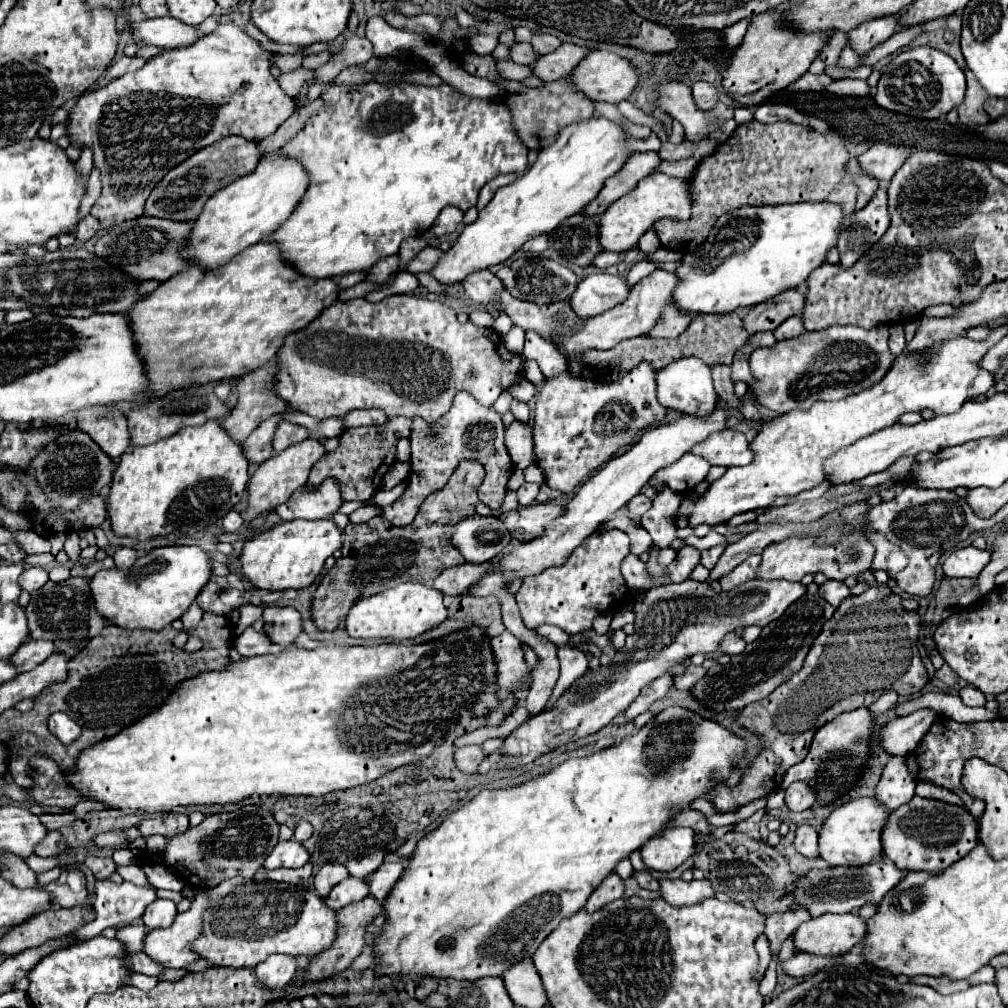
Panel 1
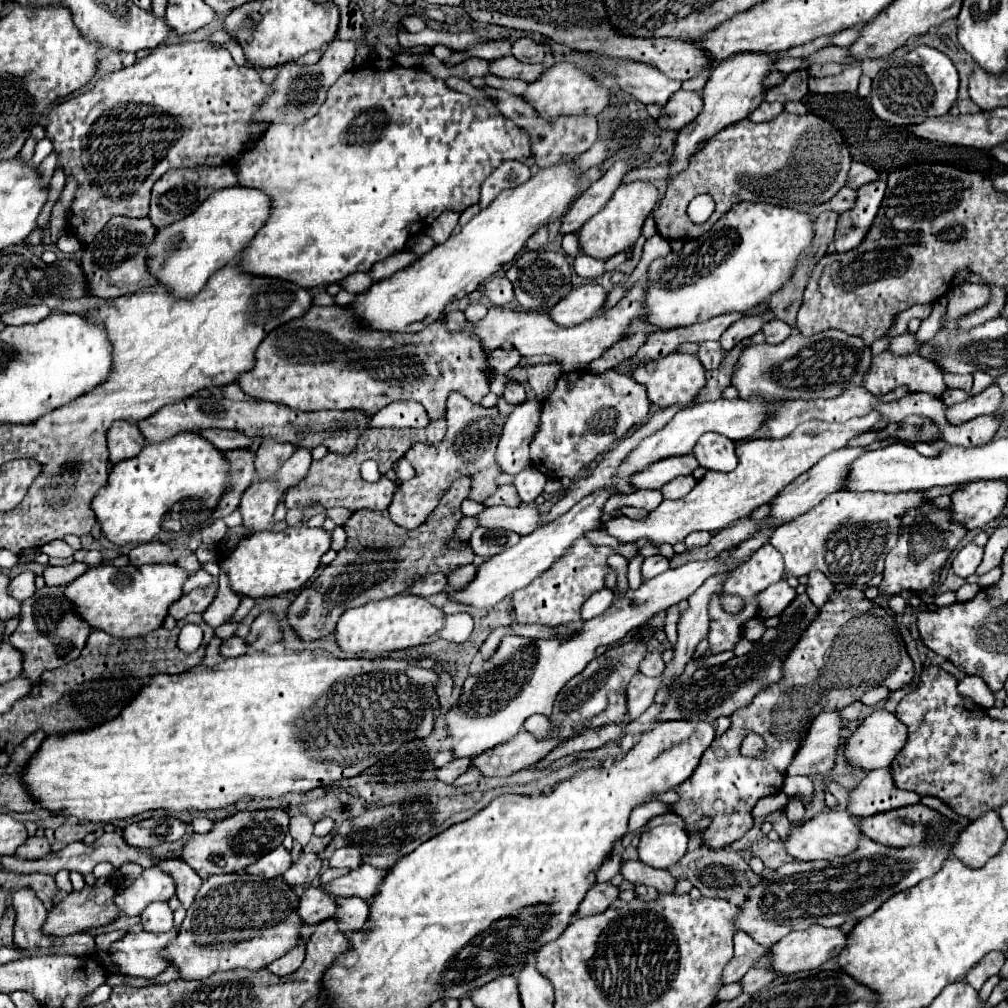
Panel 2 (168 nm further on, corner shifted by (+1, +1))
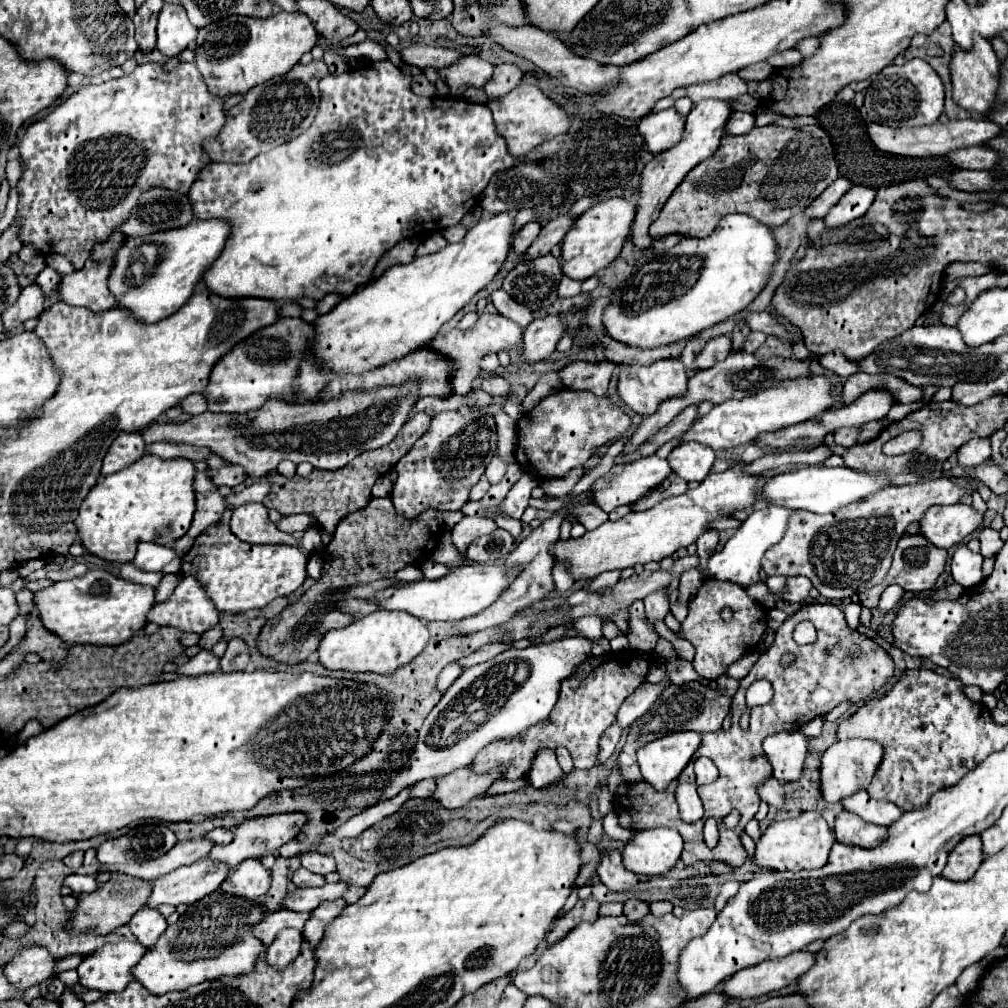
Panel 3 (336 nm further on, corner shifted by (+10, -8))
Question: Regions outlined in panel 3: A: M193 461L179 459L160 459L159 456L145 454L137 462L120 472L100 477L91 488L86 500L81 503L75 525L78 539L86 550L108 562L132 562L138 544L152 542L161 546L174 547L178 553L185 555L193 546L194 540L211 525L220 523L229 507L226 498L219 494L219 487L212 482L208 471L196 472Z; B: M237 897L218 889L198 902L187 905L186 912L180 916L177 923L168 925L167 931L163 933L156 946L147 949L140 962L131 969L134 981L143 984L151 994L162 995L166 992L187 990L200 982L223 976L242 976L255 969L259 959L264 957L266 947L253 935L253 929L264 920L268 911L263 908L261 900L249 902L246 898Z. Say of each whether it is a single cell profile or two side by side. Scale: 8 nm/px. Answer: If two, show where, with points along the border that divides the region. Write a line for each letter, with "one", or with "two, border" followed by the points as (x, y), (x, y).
A: two, border (196, 472), (193, 478), (195, 509), (188, 529), (174, 546)
B: one

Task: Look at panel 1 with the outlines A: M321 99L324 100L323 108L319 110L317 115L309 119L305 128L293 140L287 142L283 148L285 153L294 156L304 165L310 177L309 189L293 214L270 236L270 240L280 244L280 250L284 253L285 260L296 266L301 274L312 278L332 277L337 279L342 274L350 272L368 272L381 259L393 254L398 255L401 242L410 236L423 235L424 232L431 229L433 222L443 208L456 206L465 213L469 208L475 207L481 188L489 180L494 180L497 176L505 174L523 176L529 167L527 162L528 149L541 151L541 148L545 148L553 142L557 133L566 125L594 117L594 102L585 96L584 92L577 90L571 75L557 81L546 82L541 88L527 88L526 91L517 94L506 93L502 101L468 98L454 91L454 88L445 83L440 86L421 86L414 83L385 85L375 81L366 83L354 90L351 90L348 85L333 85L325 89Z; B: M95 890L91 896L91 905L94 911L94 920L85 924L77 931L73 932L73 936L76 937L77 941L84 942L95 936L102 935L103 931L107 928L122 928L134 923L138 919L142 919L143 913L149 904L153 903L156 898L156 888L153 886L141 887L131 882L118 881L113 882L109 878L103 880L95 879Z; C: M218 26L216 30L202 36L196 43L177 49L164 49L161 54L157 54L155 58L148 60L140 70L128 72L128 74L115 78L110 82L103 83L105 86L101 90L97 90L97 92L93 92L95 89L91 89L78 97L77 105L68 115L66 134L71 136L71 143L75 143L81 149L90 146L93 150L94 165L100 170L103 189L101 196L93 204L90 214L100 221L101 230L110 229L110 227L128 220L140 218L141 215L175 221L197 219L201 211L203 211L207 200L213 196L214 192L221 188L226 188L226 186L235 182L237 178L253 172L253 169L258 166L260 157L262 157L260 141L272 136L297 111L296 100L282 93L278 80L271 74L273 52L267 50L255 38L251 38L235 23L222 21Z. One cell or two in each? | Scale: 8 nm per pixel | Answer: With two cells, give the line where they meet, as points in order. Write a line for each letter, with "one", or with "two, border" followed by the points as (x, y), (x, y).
A: two, border (503, 100), (503, 103), (510, 111), (512, 125), (527, 149)
B: one
C: two, border (259, 141), (232, 134), (195, 151), (175, 165), (152, 188), (143, 206), (144, 214)

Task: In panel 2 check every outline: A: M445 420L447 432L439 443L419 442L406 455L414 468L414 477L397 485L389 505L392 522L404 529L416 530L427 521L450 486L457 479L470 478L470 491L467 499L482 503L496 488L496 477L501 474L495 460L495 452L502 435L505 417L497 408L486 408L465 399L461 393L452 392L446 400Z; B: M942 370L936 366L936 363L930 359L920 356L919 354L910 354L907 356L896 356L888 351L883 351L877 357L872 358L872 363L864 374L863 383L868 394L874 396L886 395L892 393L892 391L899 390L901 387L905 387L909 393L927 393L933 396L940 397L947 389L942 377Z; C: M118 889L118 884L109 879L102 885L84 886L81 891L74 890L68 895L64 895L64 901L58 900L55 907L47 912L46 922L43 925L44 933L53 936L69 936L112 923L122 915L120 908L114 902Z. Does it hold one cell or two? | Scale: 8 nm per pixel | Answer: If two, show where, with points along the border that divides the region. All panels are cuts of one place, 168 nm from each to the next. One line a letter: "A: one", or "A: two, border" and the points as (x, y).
A: one
B: one
C: one

